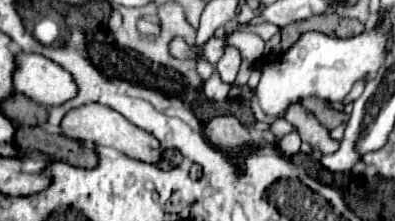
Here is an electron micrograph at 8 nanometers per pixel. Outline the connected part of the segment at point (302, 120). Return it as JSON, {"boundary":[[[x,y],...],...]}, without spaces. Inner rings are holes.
{"boundary":[[[301,104],[289,106],[289,110],[285,114],[285,120],[289,120],[297,128],[301,140],[305,140],[311,146],[319,148],[323,154],[329,154],[329,152],[337,150],[339,142],[331,140],[329,138],[329,130],[325,130],[309,112],[305,112]]]}

